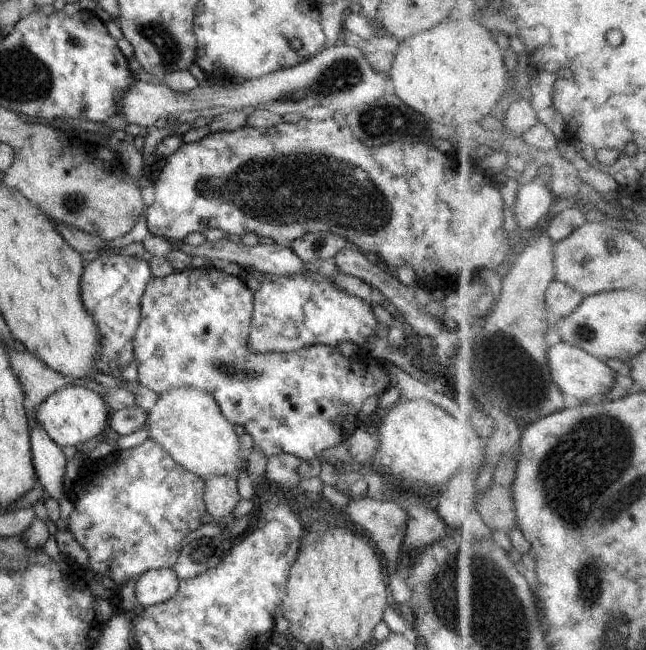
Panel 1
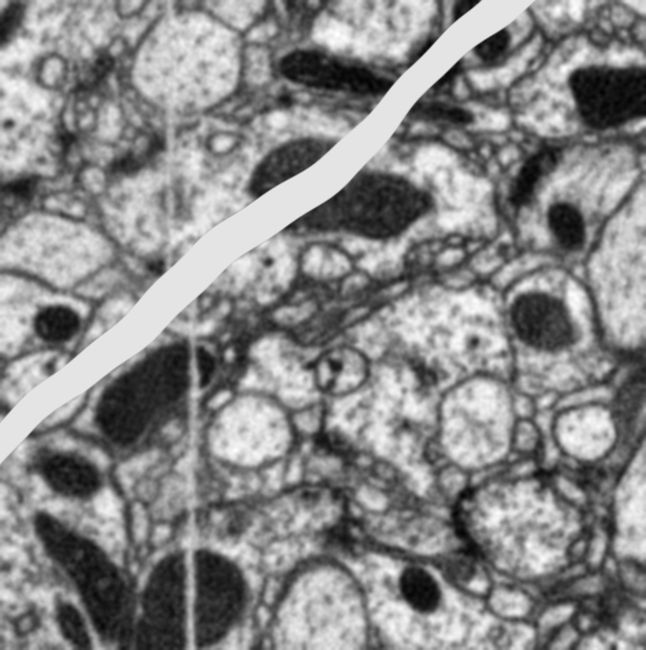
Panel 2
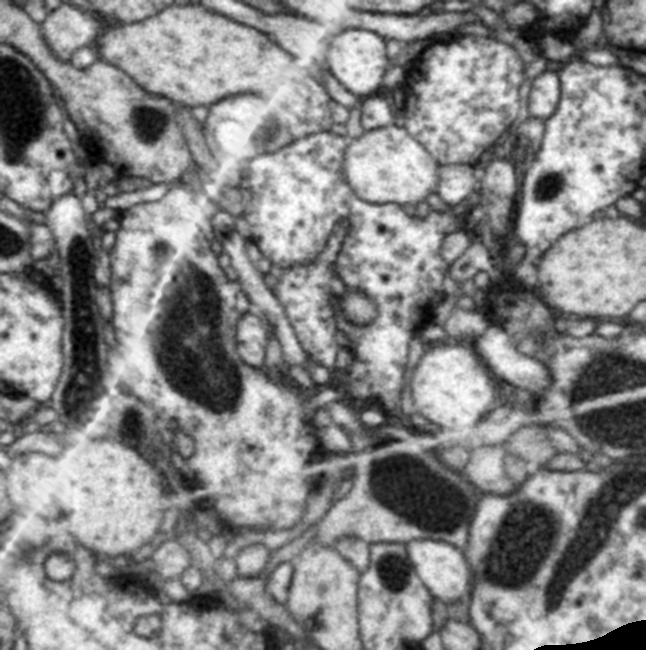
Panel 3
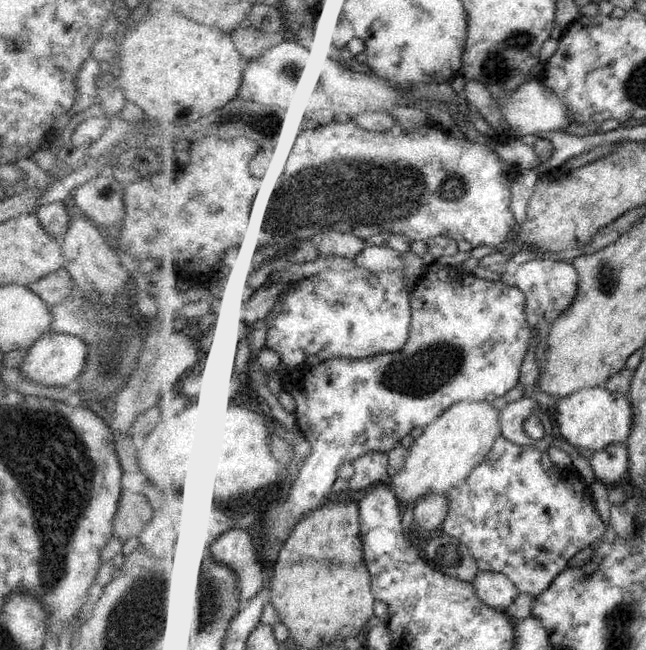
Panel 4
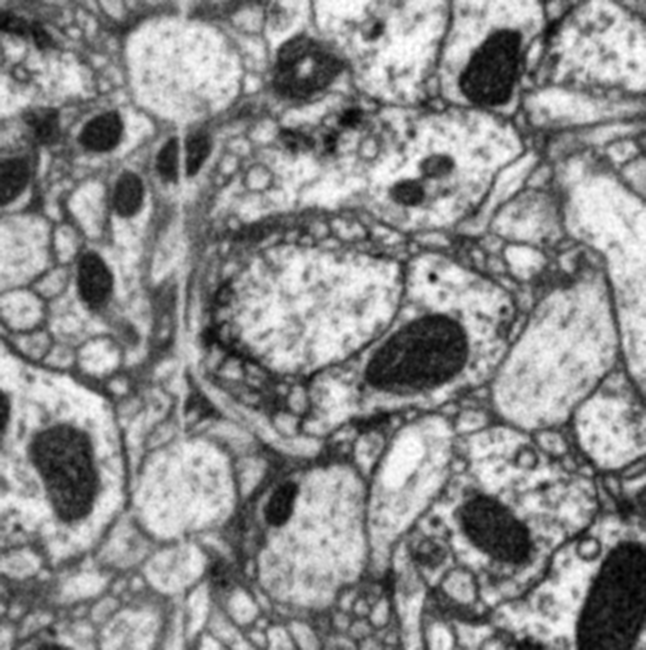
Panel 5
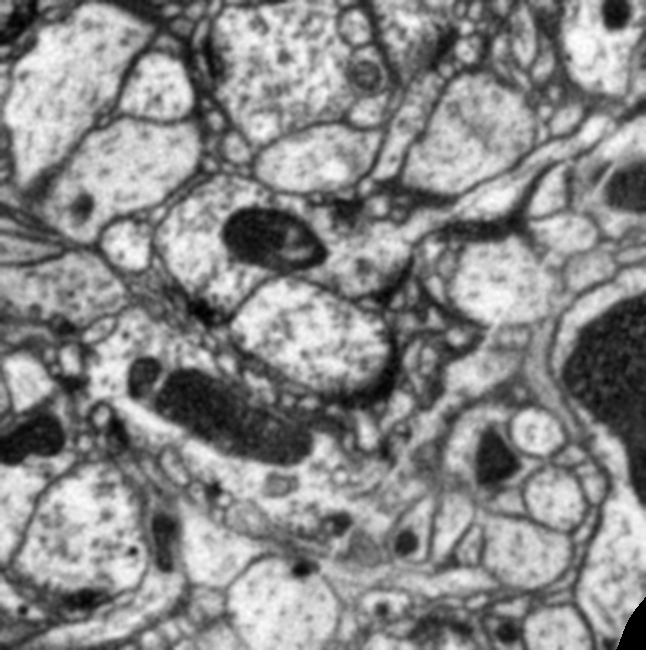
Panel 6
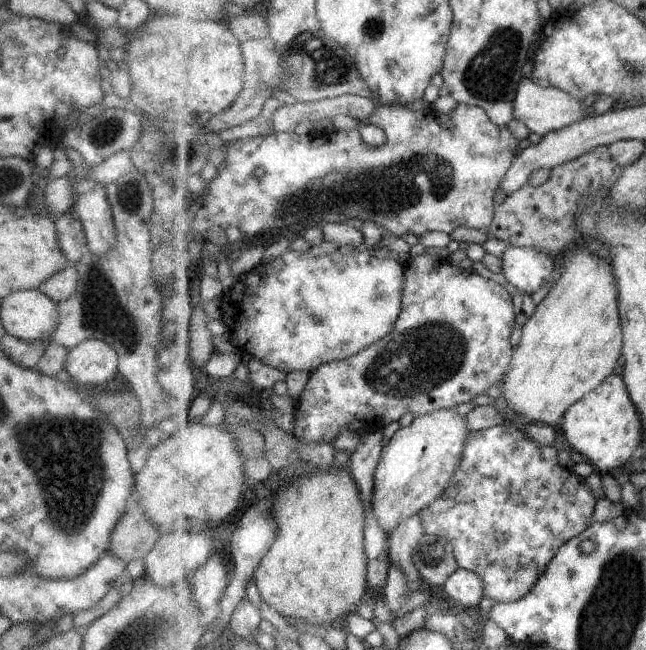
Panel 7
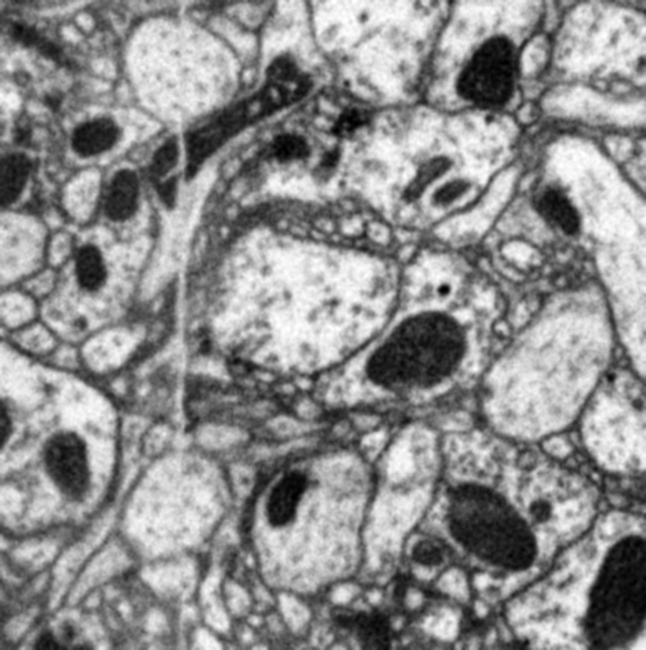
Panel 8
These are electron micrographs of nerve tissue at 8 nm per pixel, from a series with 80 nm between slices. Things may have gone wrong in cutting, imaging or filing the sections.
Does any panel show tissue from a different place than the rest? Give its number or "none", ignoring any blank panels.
none

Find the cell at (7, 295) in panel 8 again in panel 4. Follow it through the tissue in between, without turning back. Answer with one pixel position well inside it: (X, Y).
(9, 318)

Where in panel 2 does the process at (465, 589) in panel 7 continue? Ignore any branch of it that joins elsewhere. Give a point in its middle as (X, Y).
(514, 604)

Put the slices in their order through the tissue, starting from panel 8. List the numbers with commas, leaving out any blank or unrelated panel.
8, 5, 7, 6, 4, 1, 3, 2

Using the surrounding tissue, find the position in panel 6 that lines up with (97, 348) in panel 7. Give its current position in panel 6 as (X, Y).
(520, 439)

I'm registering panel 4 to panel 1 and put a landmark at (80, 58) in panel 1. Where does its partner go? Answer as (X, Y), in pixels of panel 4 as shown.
(590, 64)

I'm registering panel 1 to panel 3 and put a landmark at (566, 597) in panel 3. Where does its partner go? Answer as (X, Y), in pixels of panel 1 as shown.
(645, 496)

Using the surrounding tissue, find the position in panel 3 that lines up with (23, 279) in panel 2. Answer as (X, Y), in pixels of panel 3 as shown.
(358, 609)

